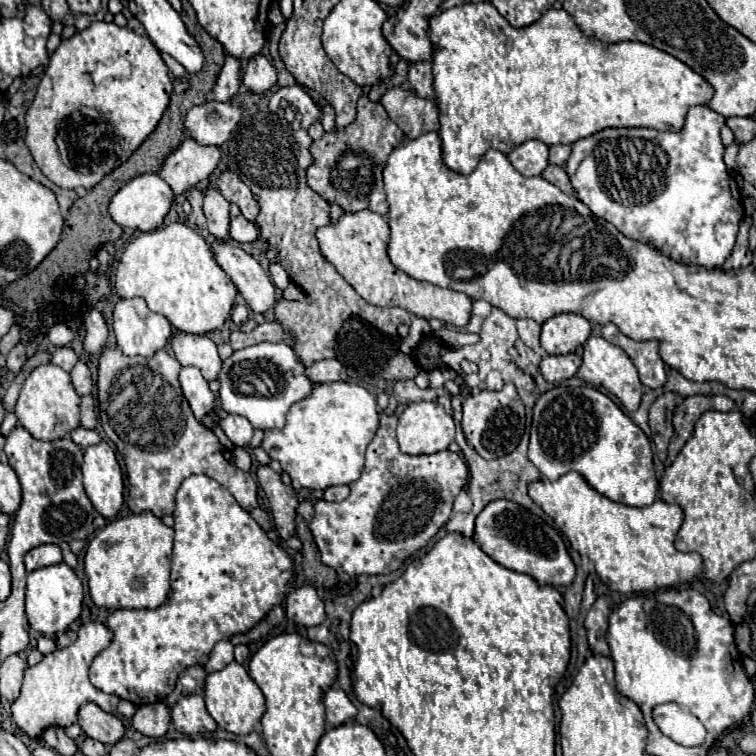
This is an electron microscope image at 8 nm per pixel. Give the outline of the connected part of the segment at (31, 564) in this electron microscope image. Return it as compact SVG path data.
M43 544L25 554L25 568L27 572L33 572L43 566L59 564L61 562L61 548L55 544Z

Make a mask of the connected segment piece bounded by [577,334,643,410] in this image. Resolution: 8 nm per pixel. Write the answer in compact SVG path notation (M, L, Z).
M593 334L587 338L587 342L583 344L583 354L581 354L581 368L577 370L577 376L585 382L589 382L591 386L595 386L597 390L601 392L607 392L607 394L613 394L621 400L621 404L627 408L627 410L637 410L639 408L639 402L641 402L641 396L643 396L643 386L639 382L639 376L637 376L637 370L633 366L633 362L629 360L629 356L613 346L611 342L607 342L603 336L599 334Z

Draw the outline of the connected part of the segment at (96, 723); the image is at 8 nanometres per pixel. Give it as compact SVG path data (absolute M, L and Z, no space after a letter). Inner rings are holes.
M97 704L81 706L77 718L79 718L77 724L81 726L81 730L93 740L99 740L111 746L123 738L123 732L125 732L123 722L117 716L103 712Z

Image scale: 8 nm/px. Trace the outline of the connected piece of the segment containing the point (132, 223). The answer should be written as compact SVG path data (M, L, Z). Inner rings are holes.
M141 174L127 182L113 198L109 204L109 216L113 222L117 222L121 228L133 228L141 232L151 232L161 226L165 214L169 212L173 204L173 192L171 188L157 176L157 174Z

